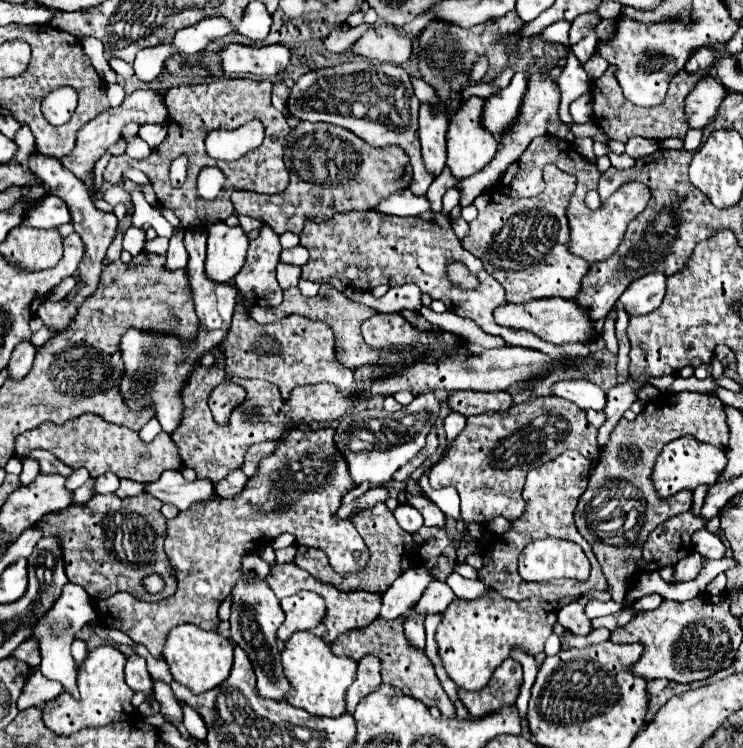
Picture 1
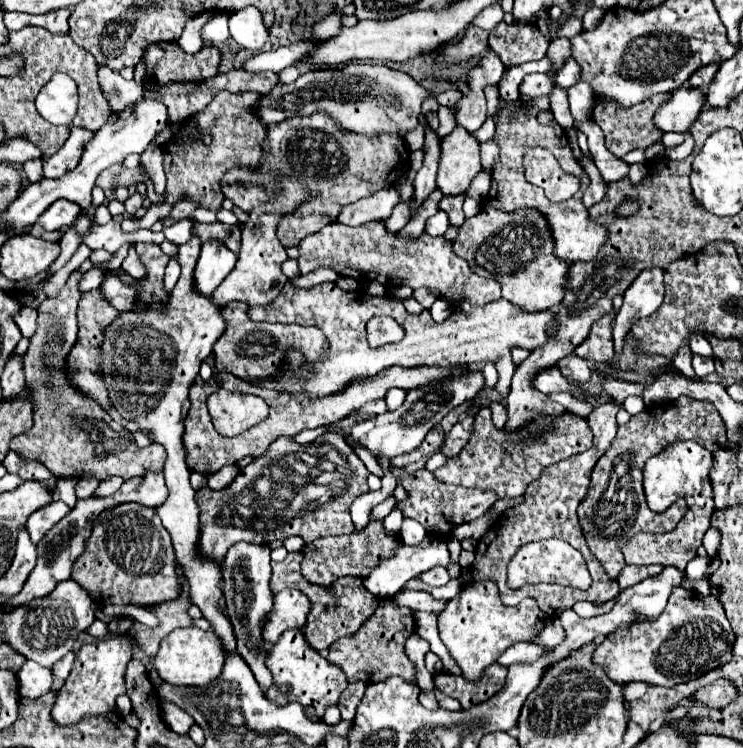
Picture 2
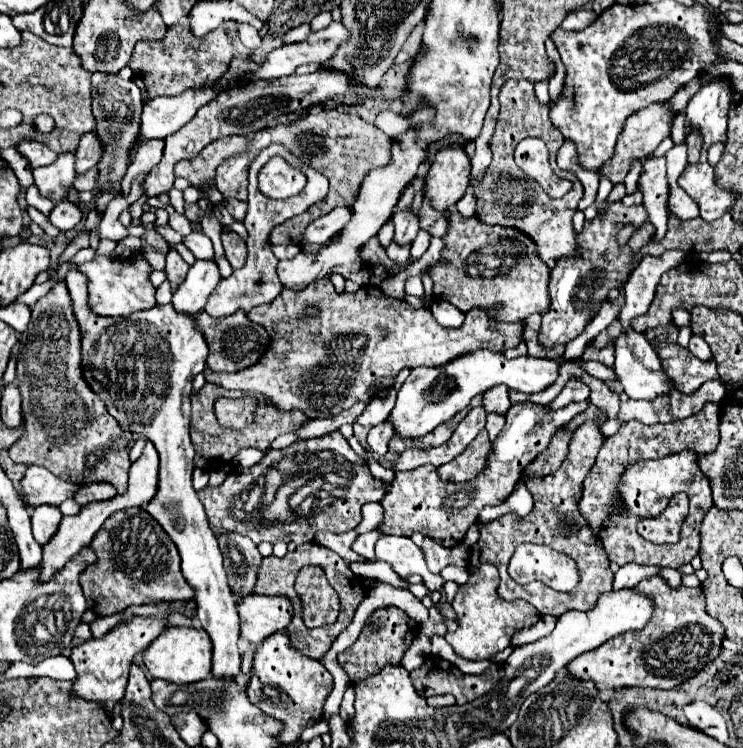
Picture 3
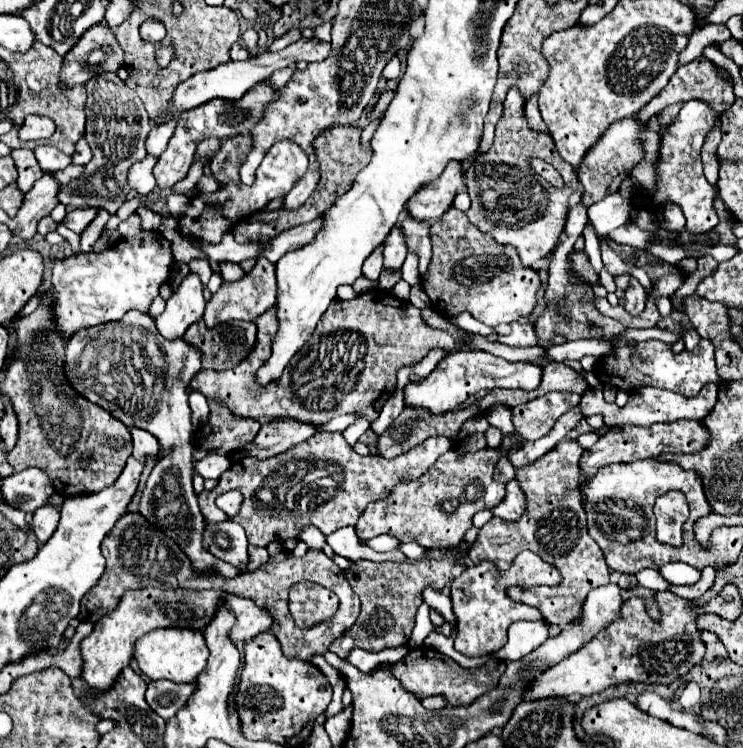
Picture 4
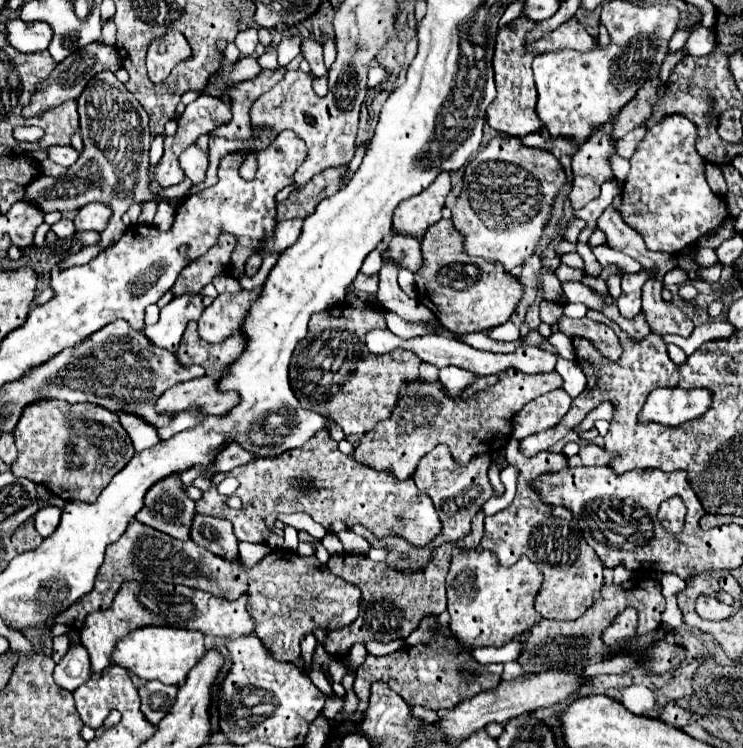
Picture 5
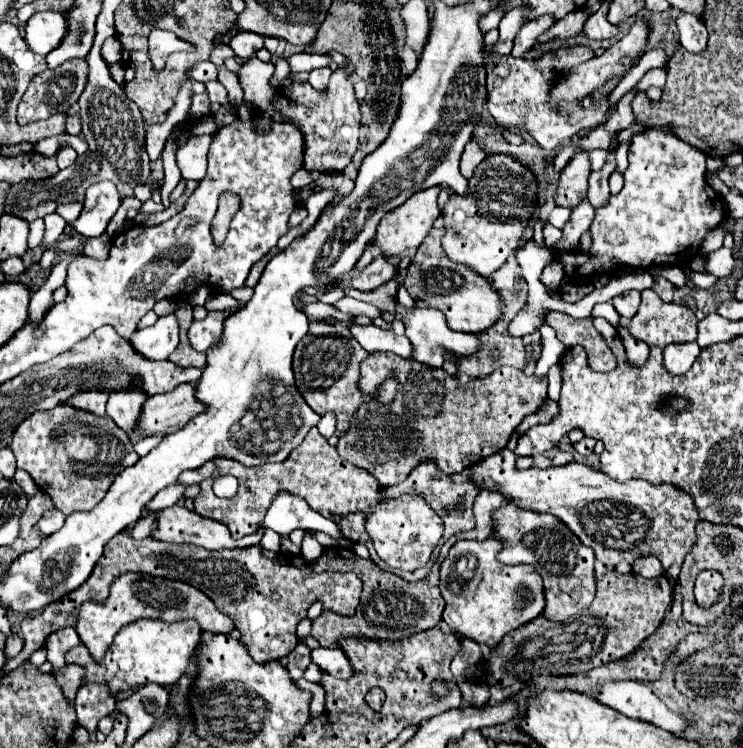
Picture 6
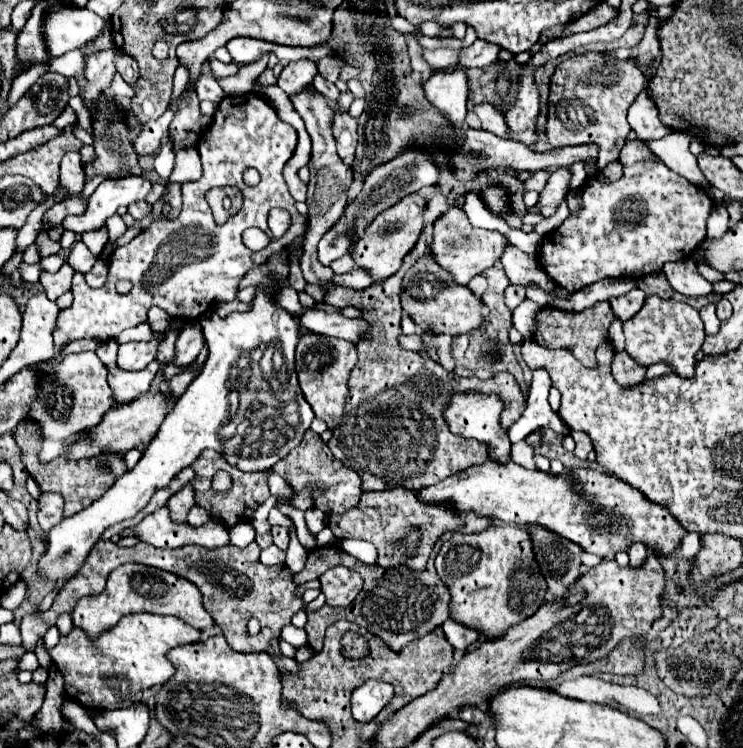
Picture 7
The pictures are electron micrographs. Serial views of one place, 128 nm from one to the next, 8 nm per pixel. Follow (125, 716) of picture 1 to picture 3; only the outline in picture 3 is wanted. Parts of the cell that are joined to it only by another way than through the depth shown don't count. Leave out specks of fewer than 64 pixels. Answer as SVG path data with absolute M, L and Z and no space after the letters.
M134 616L132 622L126 624L118 624L116 628L112 628L104 638L96 640L88 640L82 642L80 646L74 646L70 660L76 668L76 680L72 686L72 696L74 698L82 698L88 702L116 702L124 696L126 684L128 684L128 668L132 664L132 658L148 648L148 644L160 636L160 632L164 630L164 618L162 616Z

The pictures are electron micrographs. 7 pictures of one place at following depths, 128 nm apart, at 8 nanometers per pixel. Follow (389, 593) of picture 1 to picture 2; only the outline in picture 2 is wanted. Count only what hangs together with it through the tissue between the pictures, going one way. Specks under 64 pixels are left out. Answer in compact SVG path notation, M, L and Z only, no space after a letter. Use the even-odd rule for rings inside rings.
M436 566L436 568L428 570L428 572L422 572L418 578L420 578L424 584L428 584L428 586L444 586L444 584L450 580L450 574L448 574L446 568ZM400 590L392 602L396 602L400 607L407 607L413 612L425 611L425 612L442 612L444 608L444 602L438 602L434 600L426 590Z

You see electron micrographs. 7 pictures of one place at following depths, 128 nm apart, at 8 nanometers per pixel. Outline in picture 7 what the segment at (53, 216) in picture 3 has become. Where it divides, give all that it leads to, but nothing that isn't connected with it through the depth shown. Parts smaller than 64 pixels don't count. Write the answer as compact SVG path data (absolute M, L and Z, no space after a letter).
M104 180L96 190L94 194L90 196L88 200L88 208L82 216L68 216L64 218L62 226L64 230L72 230L76 234L84 234L84 232L94 232L98 228L104 226L104 222L116 214L116 210L122 204L120 200L120 180Z

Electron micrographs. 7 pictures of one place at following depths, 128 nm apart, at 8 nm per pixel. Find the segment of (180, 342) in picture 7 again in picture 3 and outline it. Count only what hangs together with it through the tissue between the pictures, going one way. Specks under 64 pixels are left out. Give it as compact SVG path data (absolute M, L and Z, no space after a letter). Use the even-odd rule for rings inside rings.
M272 144L272 146L264 148L264 150L258 154L258 158L252 162L250 172L248 172L248 214L246 214L246 218L244 218L244 226L246 226L246 230L248 230L248 240L246 240L248 258L246 258L246 264L244 264L242 268L234 270L232 276L220 280L220 284L216 286L216 292L212 292L212 296L208 298L208 304L206 304L204 310L206 310L210 316L216 316L216 318L218 318L218 316L228 316L228 314L232 314L232 312L236 312L236 310L248 312L248 310L254 308L254 306L272 302L272 300L282 292L284 286L282 286L282 282L280 282L280 278L278 278L278 274L276 274L276 268L278 268L278 262L280 262L280 260L274 256L274 252L272 252L272 248L270 248L270 246L272 246L272 244L270 244L270 232L272 232L276 226L280 226L280 224L284 224L286 220L290 220L292 216L306 212L306 210L308 210L310 206L314 206L316 202L322 202L326 194L328 194L328 180L326 180L320 172L312 170L308 164L303 163L300 159L290 154L290 152L286 152L286 150L284 150L282 146L278 146L278 144ZM272 156L280 156L287 162L293 164L294 167L301 168L305 172L308 182L306 182L306 186L304 186L304 190L302 190L300 194L290 196L290 198L286 198L286 200L272 200L272 198L266 198L266 196L260 192L260 188L258 188L258 172L260 172L260 168L262 168Z

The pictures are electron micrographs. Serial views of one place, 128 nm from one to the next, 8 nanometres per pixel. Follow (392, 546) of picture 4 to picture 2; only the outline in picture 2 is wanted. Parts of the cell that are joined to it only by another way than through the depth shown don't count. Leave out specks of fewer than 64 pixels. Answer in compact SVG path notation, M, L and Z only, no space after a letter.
M424 538L418 546L400 544L392 560L384 560L380 568L374 568L364 586L370 588L374 596L392 598L410 578L434 568L450 566L450 552L442 538Z

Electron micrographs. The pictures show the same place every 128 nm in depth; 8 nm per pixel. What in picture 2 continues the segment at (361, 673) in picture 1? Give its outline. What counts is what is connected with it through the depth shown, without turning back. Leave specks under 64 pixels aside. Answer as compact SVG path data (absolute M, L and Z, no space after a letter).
M356 680L356 682L350 682L348 688L342 692L338 708L340 708L344 720L352 720L354 718L354 710L358 708L358 704L360 704L364 692L366 692L366 686L368 686L366 682Z

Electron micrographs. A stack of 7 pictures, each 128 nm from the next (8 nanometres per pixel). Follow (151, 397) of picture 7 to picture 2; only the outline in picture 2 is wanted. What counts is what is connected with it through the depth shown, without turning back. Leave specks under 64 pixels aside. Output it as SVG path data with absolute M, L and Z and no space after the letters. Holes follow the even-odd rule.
M332 282L318 284L310 290L296 288L286 284L276 298L276 302L268 306L248 308L248 316L254 322L282 322L282 324L300 324L300 326L318 326L328 342L330 342L330 356L318 360L310 368L316 372L310 380L298 382L296 368L304 366L304 356L288 356L284 362L284 372L274 380L250 382L262 388L272 390L286 390L286 392L308 392L310 396L326 396L328 392L336 392L354 380L356 376L372 376L380 370L390 366L456 366L456 364L484 364L492 362L498 370L498 384L496 390L506 396L510 388L510 380L514 376L514 362L510 358L510 348L540 348L552 338L552 328L556 326L556 312L542 310L542 312L526 312L524 308L510 304L508 300L500 298L498 302L486 306L472 306L462 304L454 308L454 312L444 322L434 322L430 312L424 310L422 314L410 314L402 302L392 300L390 296L374 298L368 292L344 292ZM372 316L392 316L406 332L406 336L396 344L386 344L380 348L370 348L366 342L366 322Z

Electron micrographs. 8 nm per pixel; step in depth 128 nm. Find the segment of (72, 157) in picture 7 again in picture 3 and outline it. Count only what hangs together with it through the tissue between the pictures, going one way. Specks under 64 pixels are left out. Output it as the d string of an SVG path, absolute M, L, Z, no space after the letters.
M20 140L16 150L30 162L32 168L52 164L52 160L56 160L56 152L52 152L46 144L36 140Z

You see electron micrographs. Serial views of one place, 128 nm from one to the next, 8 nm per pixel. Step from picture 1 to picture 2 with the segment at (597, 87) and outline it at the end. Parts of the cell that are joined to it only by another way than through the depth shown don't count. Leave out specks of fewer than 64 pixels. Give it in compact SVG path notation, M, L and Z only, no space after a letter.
M664 92L664 94L658 94L658 96L650 98L650 100L644 100L642 104L636 104L636 106L632 106L632 108L624 108L624 106L620 106L616 100L610 100L610 102L598 100L592 118L594 118L594 122L602 128L604 136L606 136L606 148L608 148L614 156L622 158L622 156L626 156L626 152L630 152L630 150L634 150L634 148L648 148L648 146L660 142L662 136L664 136L664 132L662 132L660 128L656 128L654 116L656 116L656 110L658 110L662 104L666 104L670 98L672 98L672 92Z

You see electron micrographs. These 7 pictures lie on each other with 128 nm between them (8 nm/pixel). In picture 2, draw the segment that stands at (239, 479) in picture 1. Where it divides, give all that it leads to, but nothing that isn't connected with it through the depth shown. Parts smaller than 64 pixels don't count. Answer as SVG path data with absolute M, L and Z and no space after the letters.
M224 466L216 474L208 476L208 488L210 490L224 490L224 488L228 488L232 484L232 480L236 476L238 476L238 468L236 466Z

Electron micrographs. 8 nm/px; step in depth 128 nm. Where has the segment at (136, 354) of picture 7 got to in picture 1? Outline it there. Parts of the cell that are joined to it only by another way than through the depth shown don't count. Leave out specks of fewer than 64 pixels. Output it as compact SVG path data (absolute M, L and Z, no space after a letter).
M224 222L208 228L208 278L214 278L216 282L230 282L244 266L248 242L250 238L240 224L228 226Z

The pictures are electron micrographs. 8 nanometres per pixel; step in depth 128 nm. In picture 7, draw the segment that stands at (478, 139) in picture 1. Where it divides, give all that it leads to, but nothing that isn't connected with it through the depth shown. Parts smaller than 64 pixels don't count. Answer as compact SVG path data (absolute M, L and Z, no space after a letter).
M420 194L406 196L404 200L384 210L380 216L376 216L376 220L364 230L364 236L360 236L360 240L354 244L352 258L360 268L366 268L368 272L372 272L374 282L392 276L400 268L402 258L412 250L412 246L416 244L416 240L424 230L424 210L426 210L424 196Z

